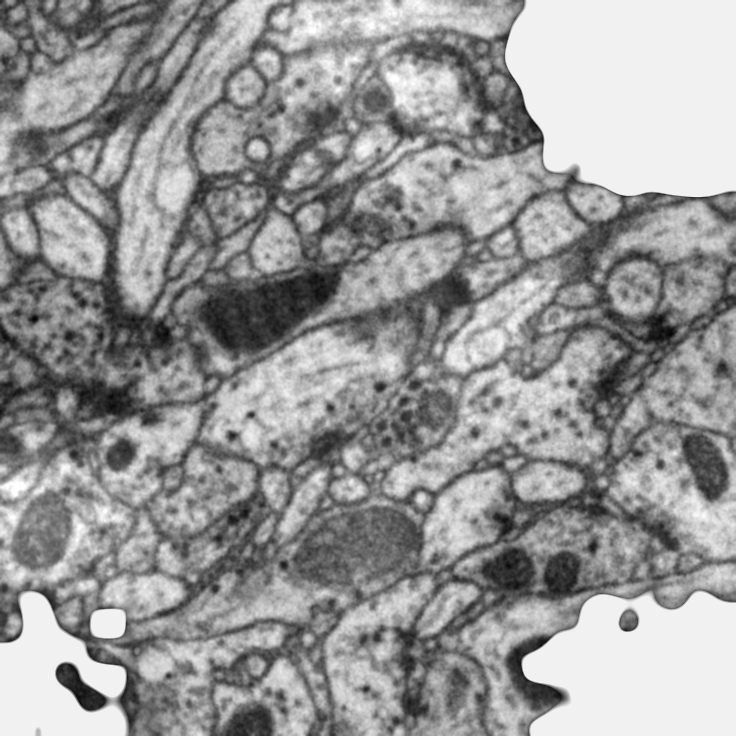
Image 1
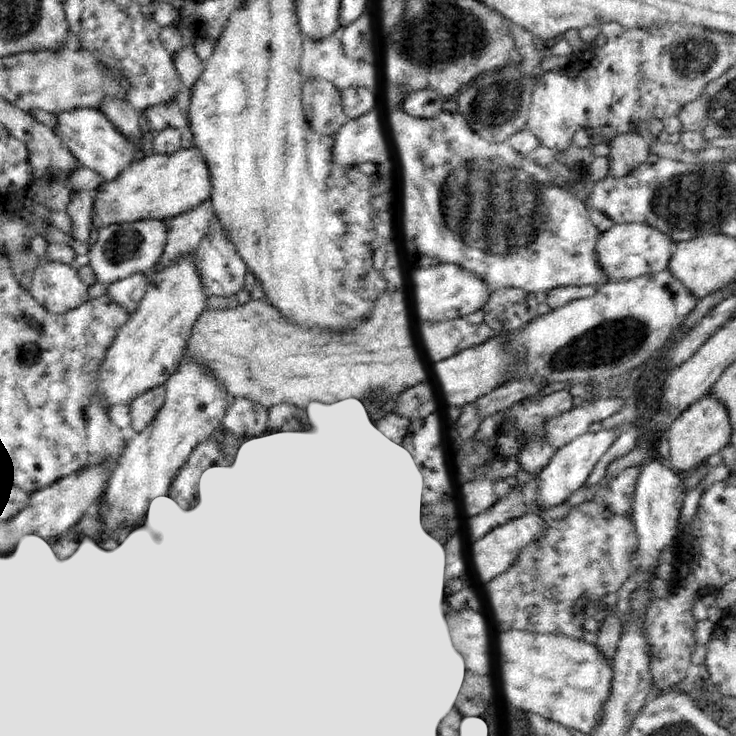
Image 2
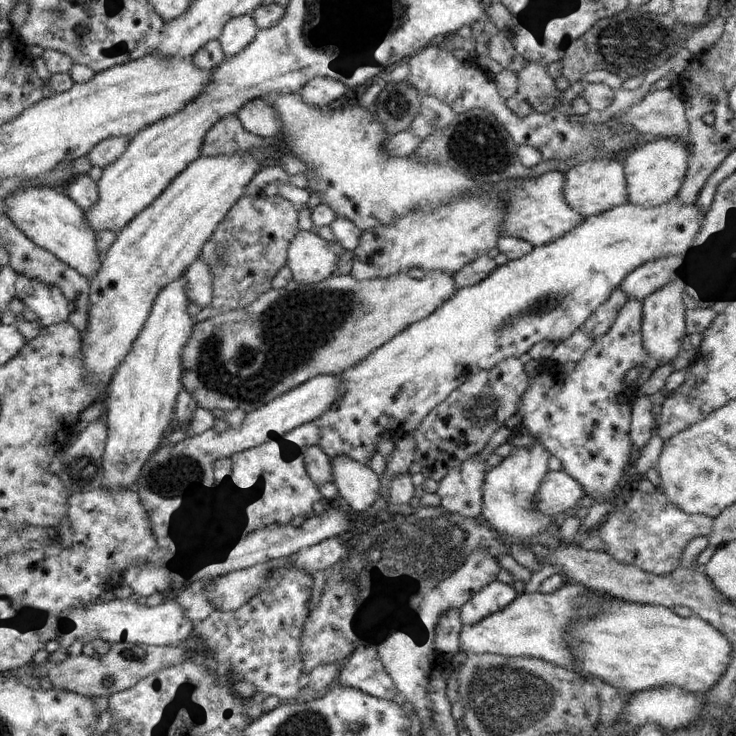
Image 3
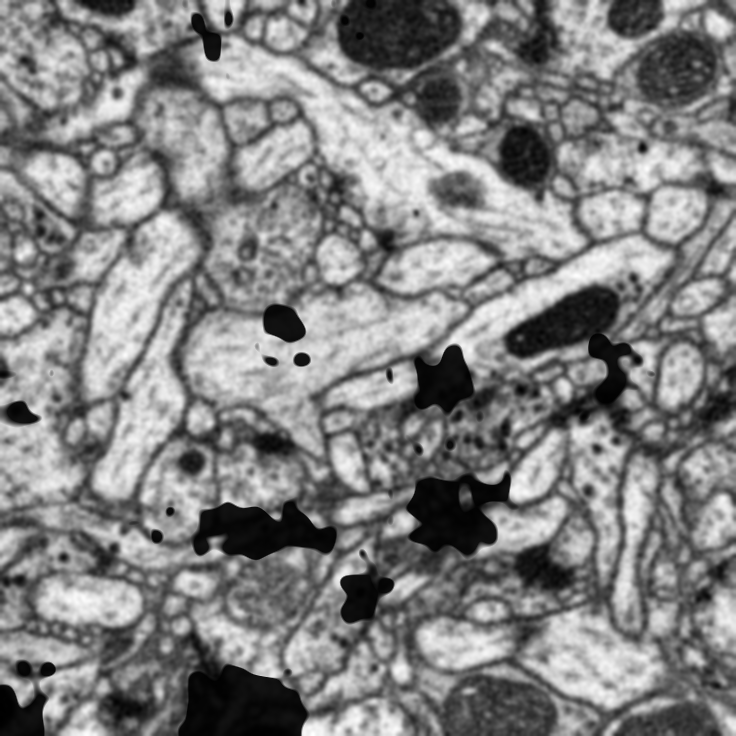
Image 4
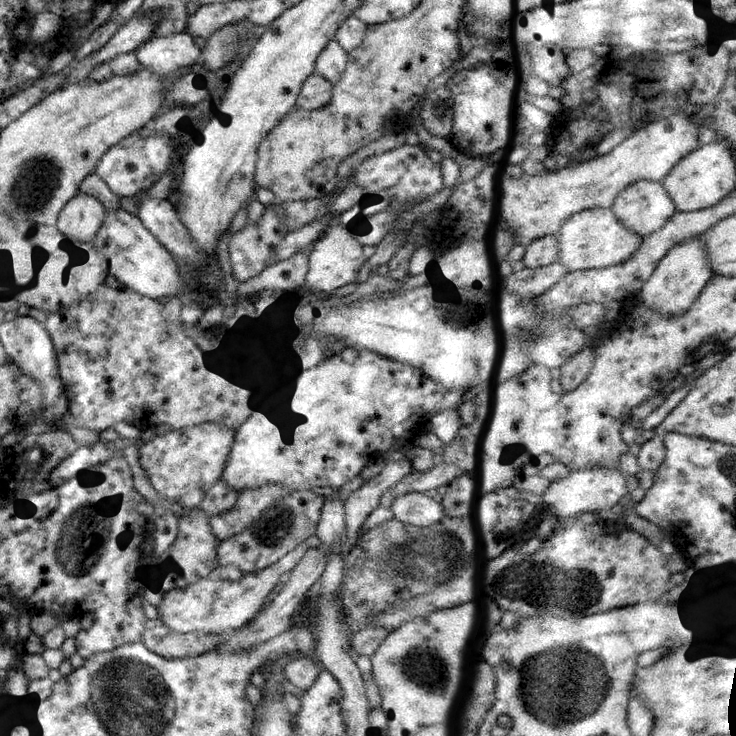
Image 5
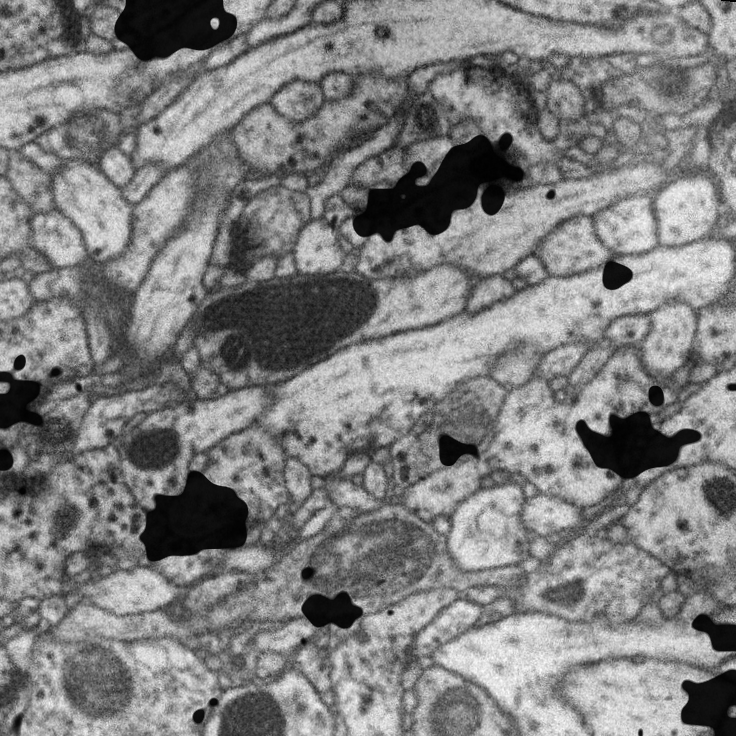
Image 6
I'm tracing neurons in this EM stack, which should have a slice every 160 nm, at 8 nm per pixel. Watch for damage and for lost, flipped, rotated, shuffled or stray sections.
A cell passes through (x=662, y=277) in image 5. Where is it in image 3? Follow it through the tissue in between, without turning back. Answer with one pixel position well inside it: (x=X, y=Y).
(x=663, y=327)

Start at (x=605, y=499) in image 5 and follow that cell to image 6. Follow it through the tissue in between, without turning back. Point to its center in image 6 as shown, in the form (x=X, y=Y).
(x=543, y=514)

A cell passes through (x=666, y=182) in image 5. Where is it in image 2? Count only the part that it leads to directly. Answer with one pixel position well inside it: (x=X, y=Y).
(x=707, y=265)

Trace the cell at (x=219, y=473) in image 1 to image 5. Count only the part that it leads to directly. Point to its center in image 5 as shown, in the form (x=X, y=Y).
(x=252, y=503)

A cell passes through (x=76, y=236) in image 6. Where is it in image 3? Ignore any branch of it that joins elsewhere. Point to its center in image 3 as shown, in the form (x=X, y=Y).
(x=47, y=300)

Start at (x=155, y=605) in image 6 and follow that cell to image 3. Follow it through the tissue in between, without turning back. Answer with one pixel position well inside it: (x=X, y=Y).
(x=119, y=621)

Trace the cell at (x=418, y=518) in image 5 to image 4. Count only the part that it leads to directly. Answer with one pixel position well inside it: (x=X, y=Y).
(x=345, y=457)

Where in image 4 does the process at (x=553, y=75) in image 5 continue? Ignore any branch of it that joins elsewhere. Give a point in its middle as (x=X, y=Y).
(x=578, y=116)

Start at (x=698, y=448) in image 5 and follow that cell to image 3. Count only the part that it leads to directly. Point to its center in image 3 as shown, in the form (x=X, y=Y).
(x=713, y=464)

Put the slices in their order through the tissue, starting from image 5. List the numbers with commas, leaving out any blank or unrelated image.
5, 1, 6, 3, 4, 2

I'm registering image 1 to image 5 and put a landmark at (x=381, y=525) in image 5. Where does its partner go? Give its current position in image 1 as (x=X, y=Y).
(x=324, y=513)

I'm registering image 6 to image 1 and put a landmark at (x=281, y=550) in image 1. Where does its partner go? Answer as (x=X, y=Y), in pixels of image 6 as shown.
(x=294, y=555)

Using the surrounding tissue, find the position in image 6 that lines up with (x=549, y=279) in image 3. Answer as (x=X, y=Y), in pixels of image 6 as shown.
(x=556, y=309)

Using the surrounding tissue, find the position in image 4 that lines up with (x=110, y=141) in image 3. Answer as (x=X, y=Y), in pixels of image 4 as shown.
(x=143, y=124)

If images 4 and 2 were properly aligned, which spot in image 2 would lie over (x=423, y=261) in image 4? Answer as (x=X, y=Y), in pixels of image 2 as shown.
(x=445, y=276)

